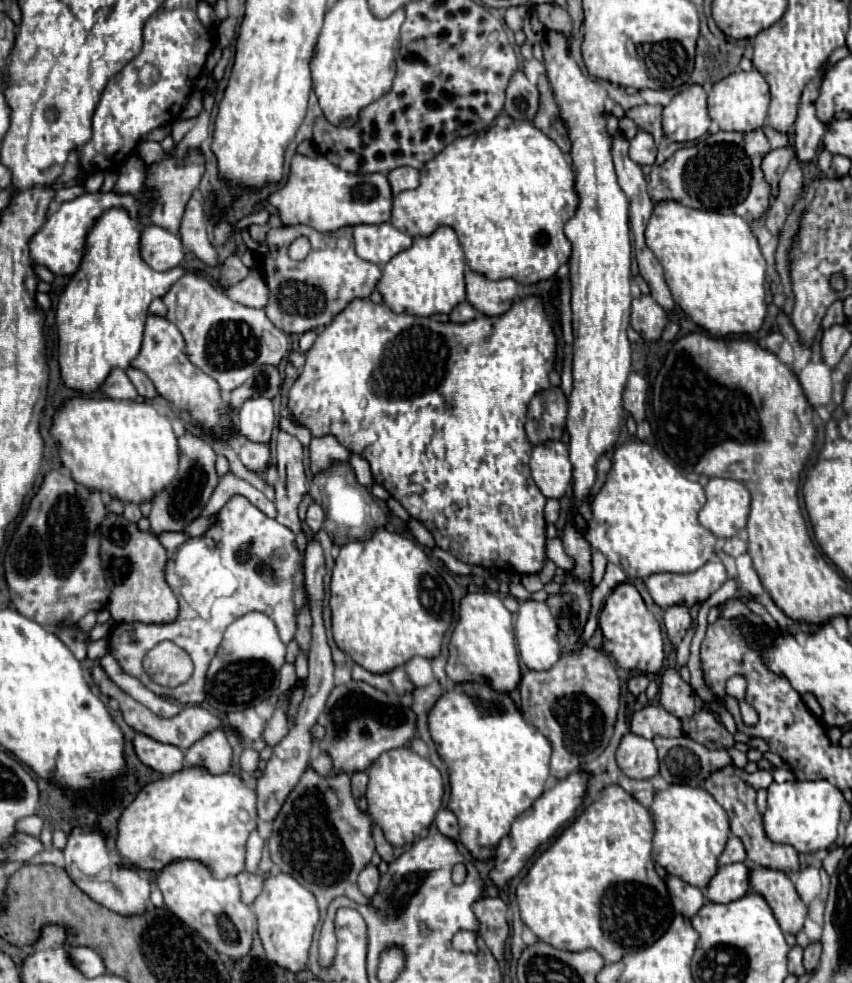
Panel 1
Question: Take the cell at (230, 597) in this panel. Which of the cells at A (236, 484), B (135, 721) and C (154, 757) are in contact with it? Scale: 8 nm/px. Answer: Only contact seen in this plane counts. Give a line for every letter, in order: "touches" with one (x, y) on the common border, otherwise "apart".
A: touches (250, 503)
B: touches (191, 704)
C: apart

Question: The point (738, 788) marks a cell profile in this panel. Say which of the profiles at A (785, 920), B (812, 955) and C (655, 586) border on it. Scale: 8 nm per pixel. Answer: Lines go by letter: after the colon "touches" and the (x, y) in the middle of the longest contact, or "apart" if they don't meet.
A: touches (771, 869)
B: apart
C: apart

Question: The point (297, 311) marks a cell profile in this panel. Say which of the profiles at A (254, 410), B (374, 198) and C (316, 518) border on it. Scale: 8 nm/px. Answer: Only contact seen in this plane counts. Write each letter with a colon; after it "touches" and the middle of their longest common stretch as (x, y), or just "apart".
A: apart
B: touches (317, 229)
C: apart

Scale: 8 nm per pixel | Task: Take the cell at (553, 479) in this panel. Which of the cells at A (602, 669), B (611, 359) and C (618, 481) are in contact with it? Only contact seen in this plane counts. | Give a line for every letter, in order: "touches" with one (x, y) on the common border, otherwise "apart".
A: apart
B: touches (569, 457)
C: apart

